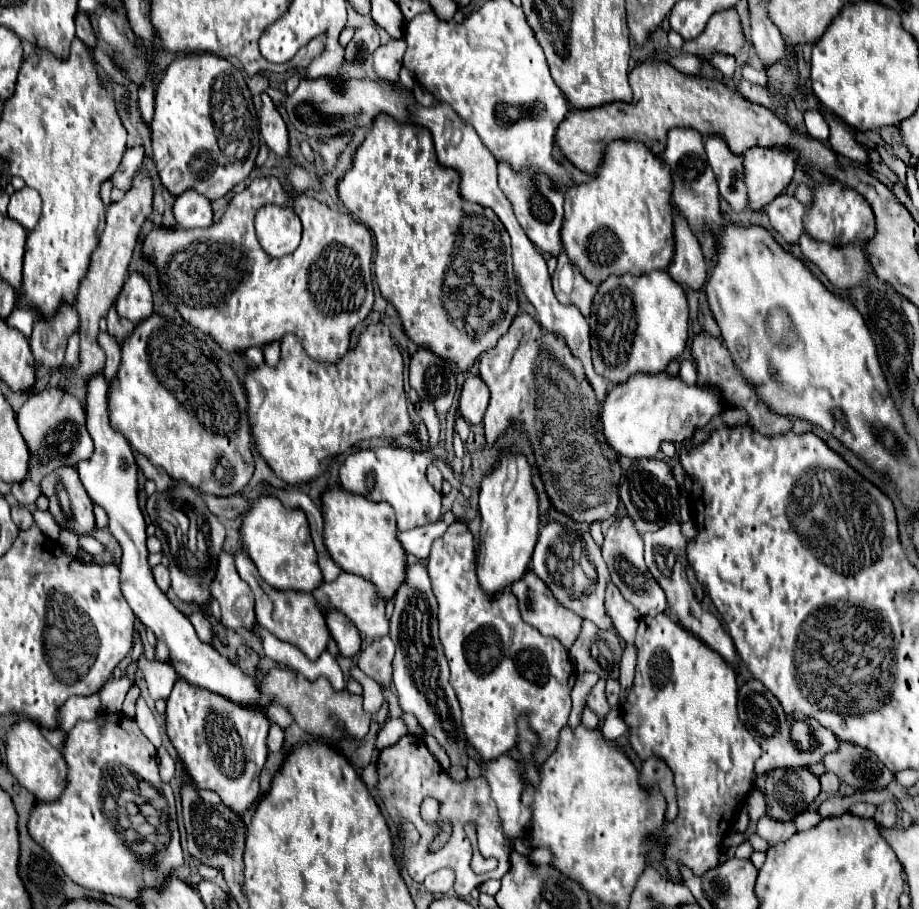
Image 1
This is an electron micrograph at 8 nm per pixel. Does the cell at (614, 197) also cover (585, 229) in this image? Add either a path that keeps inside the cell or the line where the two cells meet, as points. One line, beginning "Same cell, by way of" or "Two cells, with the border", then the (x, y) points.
Same cell, by way of (596, 225)

